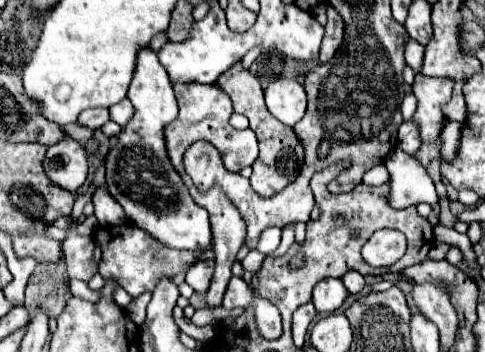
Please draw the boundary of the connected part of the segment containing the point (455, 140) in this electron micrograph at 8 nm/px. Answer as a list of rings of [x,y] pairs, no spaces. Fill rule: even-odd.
[[[449,121],[447,127],[443,129],[441,133],[441,157],[445,161],[453,159],[455,153],[457,153],[457,147],[459,147],[459,137],[461,137],[461,127],[463,123],[457,123],[457,121]]]

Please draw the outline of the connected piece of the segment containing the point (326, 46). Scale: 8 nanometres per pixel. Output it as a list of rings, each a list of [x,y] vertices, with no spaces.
[[[325,3],[327,7],[327,25],[325,25],[325,35],[323,35],[323,45],[321,45],[321,51],[319,51],[319,61],[325,63],[333,57],[333,53],[339,49],[339,45],[343,43],[343,19],[339,17],[339,13],[329,5]]]

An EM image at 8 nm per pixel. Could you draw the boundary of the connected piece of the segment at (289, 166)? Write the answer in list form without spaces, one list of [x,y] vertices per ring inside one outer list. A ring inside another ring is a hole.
[[[235,63],[231,69],[227,69],[227,73],[223,73],[223,77],[219,77],[217,85],[231,97],[233,111],[241,113],[249,119],[249,129],[257,137],[259,157],[253,163],[251,187],[261,197],[271,197],[271,195],[279,193],[283,187],[287,187],[297,177],[299,167],[303,163],[303,145],[295,137],[293,129],[287,129],[287,125],[283,125],[281,121],[275,121],[275,117],[271,117],[271,113],[267,113],[259,79],[251,71],[247,71],[241,63]]]

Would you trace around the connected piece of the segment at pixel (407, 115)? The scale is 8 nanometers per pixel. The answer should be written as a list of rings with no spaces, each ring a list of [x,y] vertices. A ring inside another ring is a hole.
[[[413,93],[405,94],[401,103],[401,113],[404,121],[412,119],[417,107],[417,99]]]

